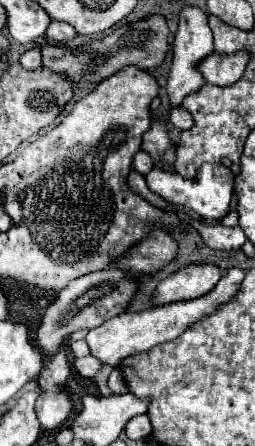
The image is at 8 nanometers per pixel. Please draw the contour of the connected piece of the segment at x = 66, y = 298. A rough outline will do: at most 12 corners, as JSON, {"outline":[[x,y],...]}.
{"outline":[[118,269],[78,277],[46,307],[42,361],[64,339],[124,313],[138,283]]}

